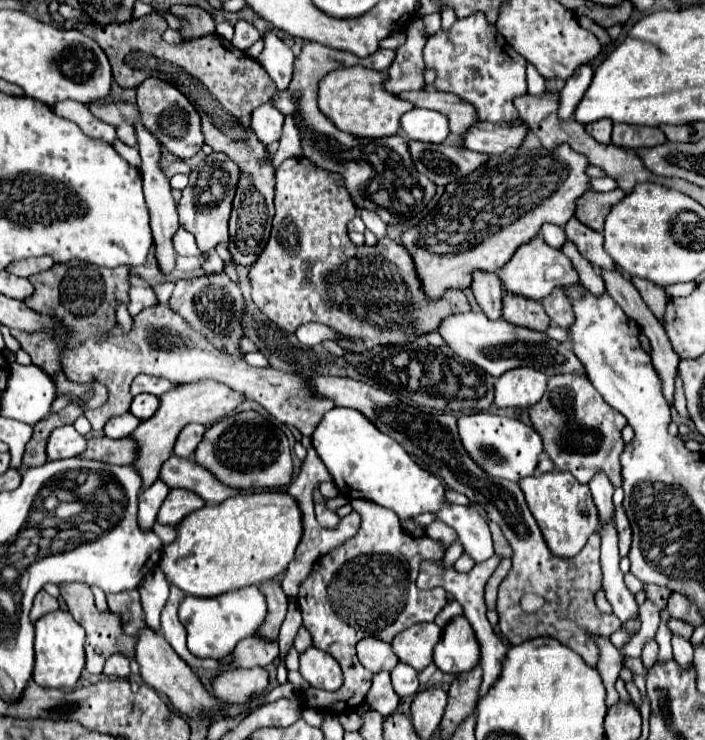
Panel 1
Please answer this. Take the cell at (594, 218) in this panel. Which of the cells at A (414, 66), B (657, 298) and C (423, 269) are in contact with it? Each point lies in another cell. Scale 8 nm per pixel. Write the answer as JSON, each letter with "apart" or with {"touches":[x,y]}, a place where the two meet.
{"A":"apart","B":"apart","C":{"touches":[578,200]}}

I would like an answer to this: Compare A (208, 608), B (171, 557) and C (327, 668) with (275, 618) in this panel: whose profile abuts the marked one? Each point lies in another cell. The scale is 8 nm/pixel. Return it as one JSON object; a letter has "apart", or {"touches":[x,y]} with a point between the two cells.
{"A":{"touches":[266,608]},"B":{"touches":[268,580]},"C":"apart"}

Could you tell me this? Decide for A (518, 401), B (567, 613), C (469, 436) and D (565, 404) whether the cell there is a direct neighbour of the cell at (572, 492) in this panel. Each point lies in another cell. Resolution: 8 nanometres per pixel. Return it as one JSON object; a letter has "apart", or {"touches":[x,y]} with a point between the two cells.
{"A":"apart","B":{"touches":[542,534]},"C":{"touches":[527,477]},"D":{"touches":[572,475]}}

